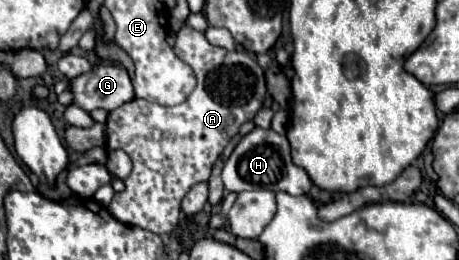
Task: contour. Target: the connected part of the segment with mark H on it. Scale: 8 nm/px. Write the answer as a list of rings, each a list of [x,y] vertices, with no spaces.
[[[255,127],[251,133],[247,133],[237,147],[233,149],[231,157],[225,161],[223,167],[223,183],[227,191],[241,193],[241,191],[253,191],[253,189],[267,189],[267,191],[285,191],[289,195],[305,195],[311,189],[311,181],[303,169],[293,165],[291,153],[289,153],[289,141],[285,135],[275,133],[273,129],[259,129]]]

